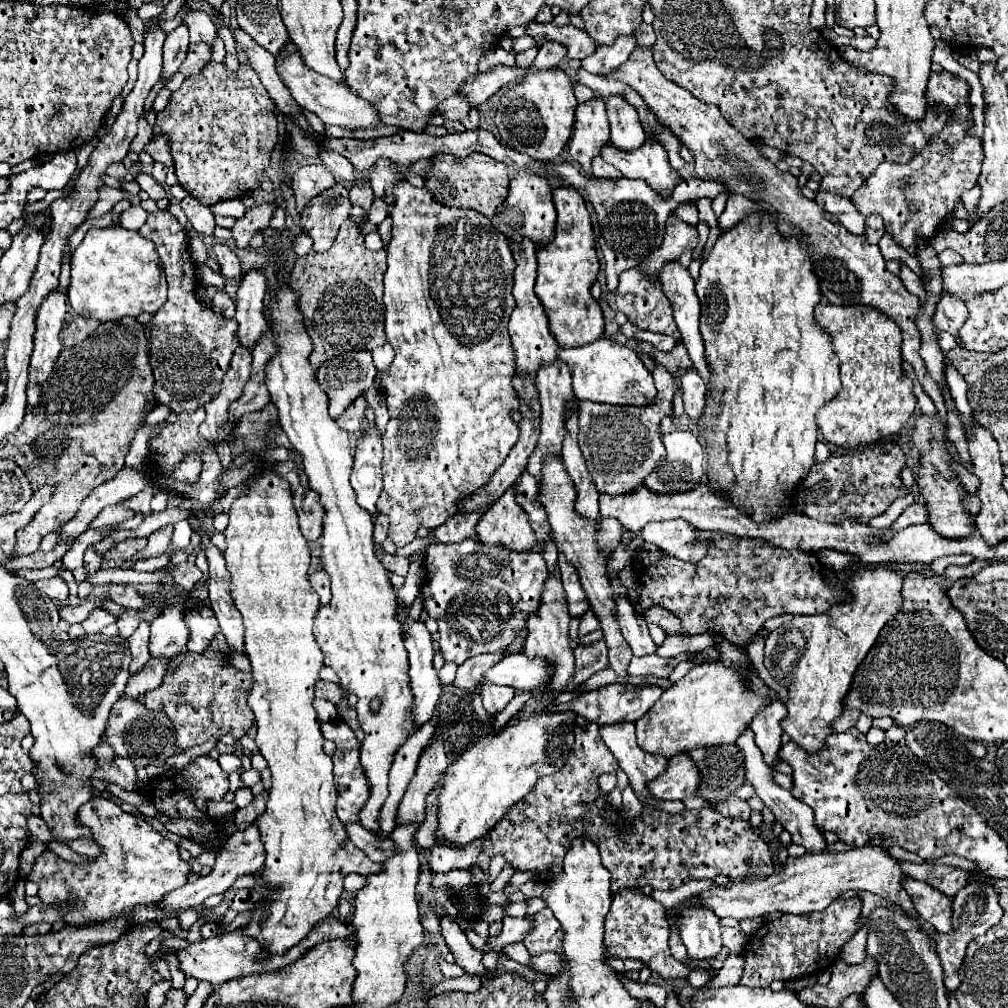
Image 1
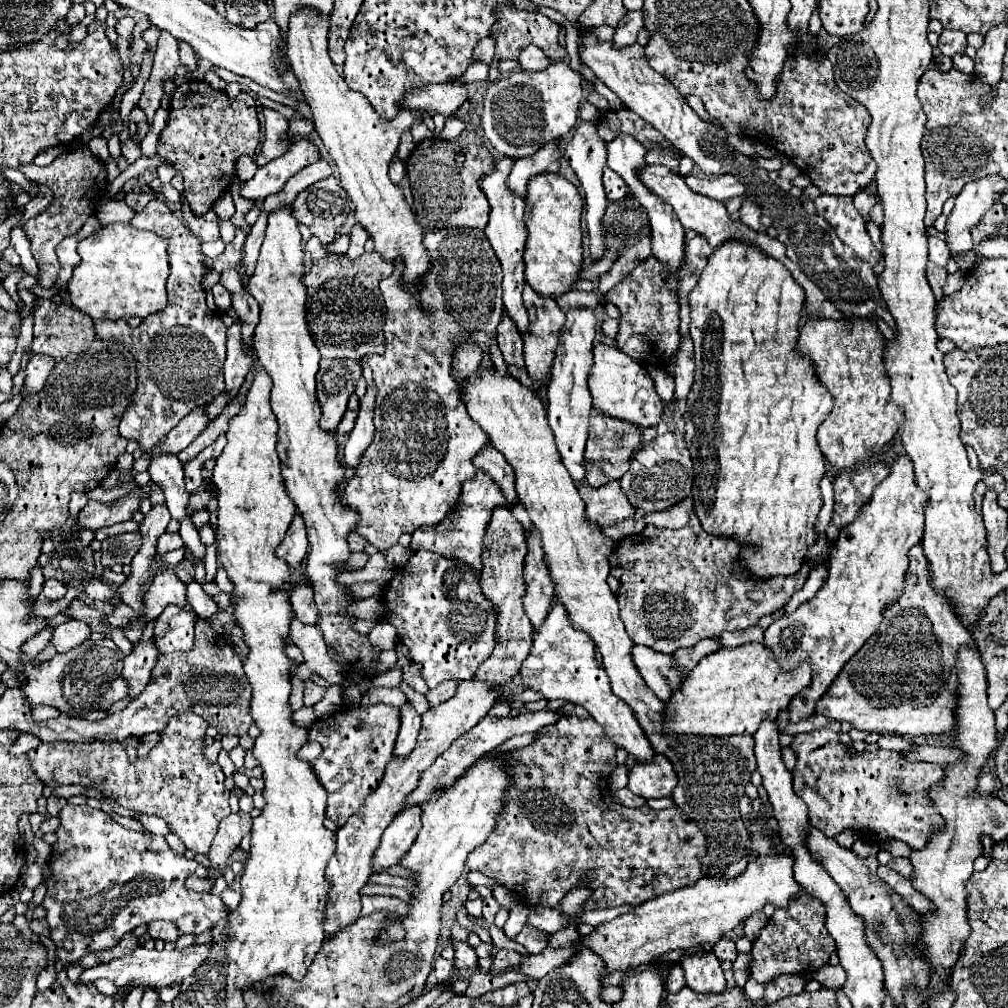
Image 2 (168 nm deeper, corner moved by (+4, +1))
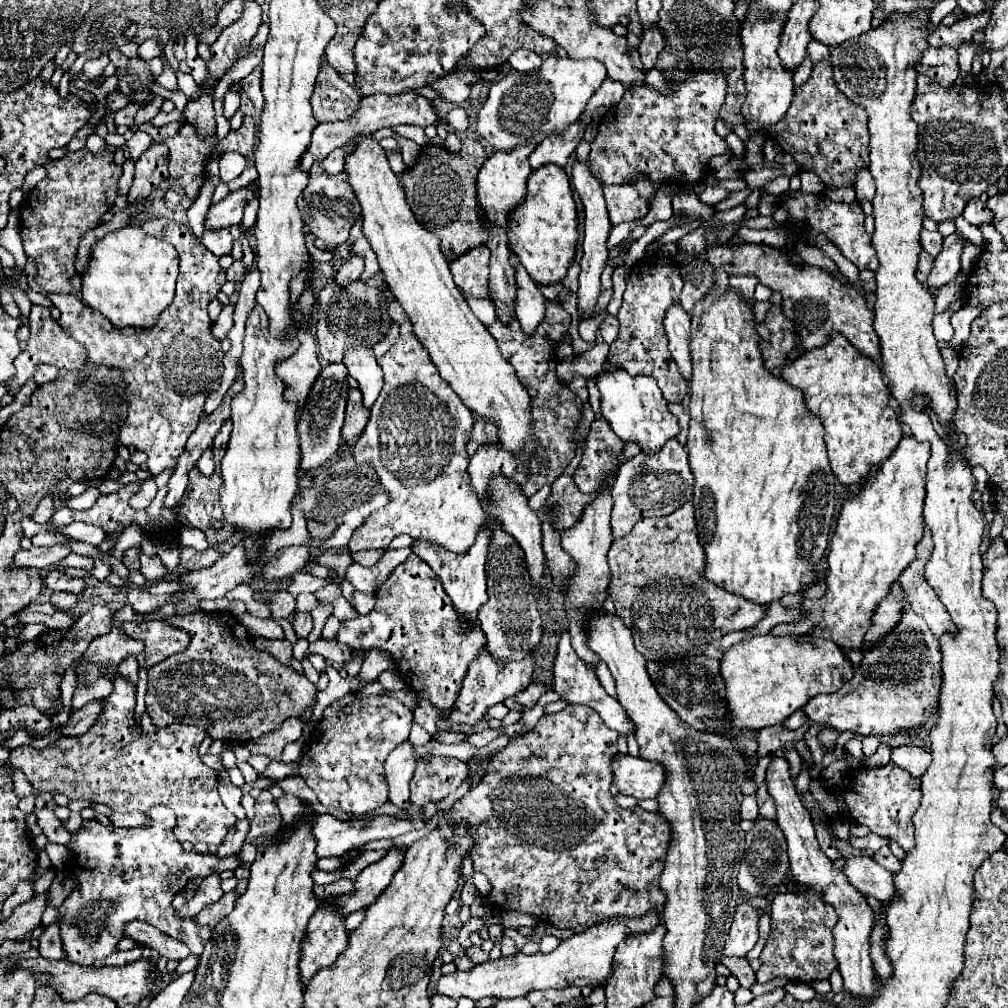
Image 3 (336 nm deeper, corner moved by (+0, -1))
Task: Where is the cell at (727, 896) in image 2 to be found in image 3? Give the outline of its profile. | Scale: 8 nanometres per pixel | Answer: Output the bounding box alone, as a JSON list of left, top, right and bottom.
[434,909,660,1001]

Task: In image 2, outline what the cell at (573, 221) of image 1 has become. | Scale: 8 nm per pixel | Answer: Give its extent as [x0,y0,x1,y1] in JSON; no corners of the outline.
[524,175,584,299]

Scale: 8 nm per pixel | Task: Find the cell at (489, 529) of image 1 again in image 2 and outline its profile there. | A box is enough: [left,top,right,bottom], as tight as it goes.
[474,507,534,685]

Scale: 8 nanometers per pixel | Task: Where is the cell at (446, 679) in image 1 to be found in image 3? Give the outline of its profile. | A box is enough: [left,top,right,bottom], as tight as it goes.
[409,723,432,746]

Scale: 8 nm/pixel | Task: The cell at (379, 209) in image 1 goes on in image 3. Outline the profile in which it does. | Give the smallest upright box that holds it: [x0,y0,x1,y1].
[334,257,364,287]

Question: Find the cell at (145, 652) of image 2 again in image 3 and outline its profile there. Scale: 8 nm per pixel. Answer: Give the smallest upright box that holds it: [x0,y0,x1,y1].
[8,675,236,845]

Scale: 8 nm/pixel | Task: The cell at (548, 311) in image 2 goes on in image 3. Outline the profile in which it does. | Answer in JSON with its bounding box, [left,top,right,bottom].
[510,257,546,333]

